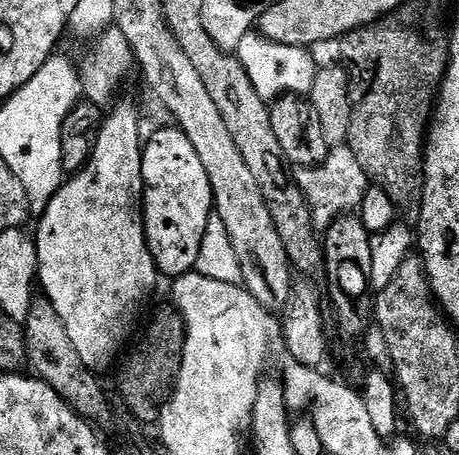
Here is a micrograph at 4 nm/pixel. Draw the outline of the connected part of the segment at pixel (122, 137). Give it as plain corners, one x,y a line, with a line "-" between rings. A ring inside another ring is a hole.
114,102
101,120
93,141
93,151
85,166
62,182
45,214
40,216
38,223
41,224
35,234
40,290
41,287
45,290
42,291
44,298
49,299
59,317
63,317
71,345
75,345
79,357
83,357
83,365
98,373
104,373
109,363
116,361
117,354
126,350
125,342
134,338
133,326
159,280
157,266
145,240
142,150
141,115
136,105

